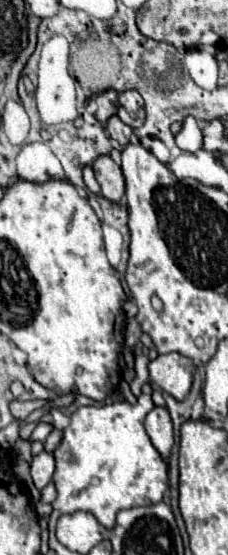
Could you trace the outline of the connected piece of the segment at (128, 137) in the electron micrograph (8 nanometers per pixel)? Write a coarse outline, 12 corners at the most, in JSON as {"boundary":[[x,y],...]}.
{"boundary":[[118,116],[108,120],[106,132],[120,146],[134,140],[132,128]]}

